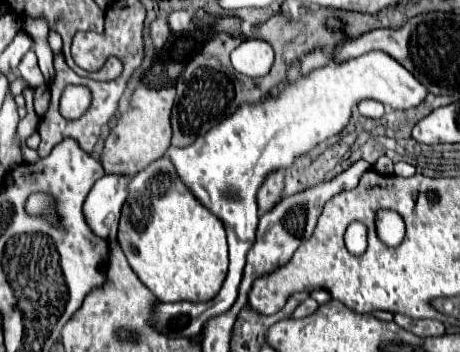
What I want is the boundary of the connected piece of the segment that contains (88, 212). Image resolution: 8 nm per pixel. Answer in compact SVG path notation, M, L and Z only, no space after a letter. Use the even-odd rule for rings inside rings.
M105 175L93 185L91 193L85 199L83 205L85 221L89 229L105 241L113 241L117 235L119 213L121 213L123 199L127 195L125 187L129 181L131 177Z

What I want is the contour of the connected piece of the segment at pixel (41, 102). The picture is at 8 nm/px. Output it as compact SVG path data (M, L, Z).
M37 87L37 89L35 89L35 113L37 113L37 117L43 117L43 115L45 115L47 103L49 103L47 87Z

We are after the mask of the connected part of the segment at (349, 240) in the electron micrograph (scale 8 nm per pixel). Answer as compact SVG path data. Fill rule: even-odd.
M353 221L345 231L345 247L351 255L363 255L367 247L367 229L363 223Z

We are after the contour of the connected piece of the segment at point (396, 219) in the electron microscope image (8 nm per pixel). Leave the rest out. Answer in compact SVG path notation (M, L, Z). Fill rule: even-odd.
M379 209L375 215L375 227L377 227L377 237L387 247L397 247L405 237L405 223L403 217L397 215L397 211Z

